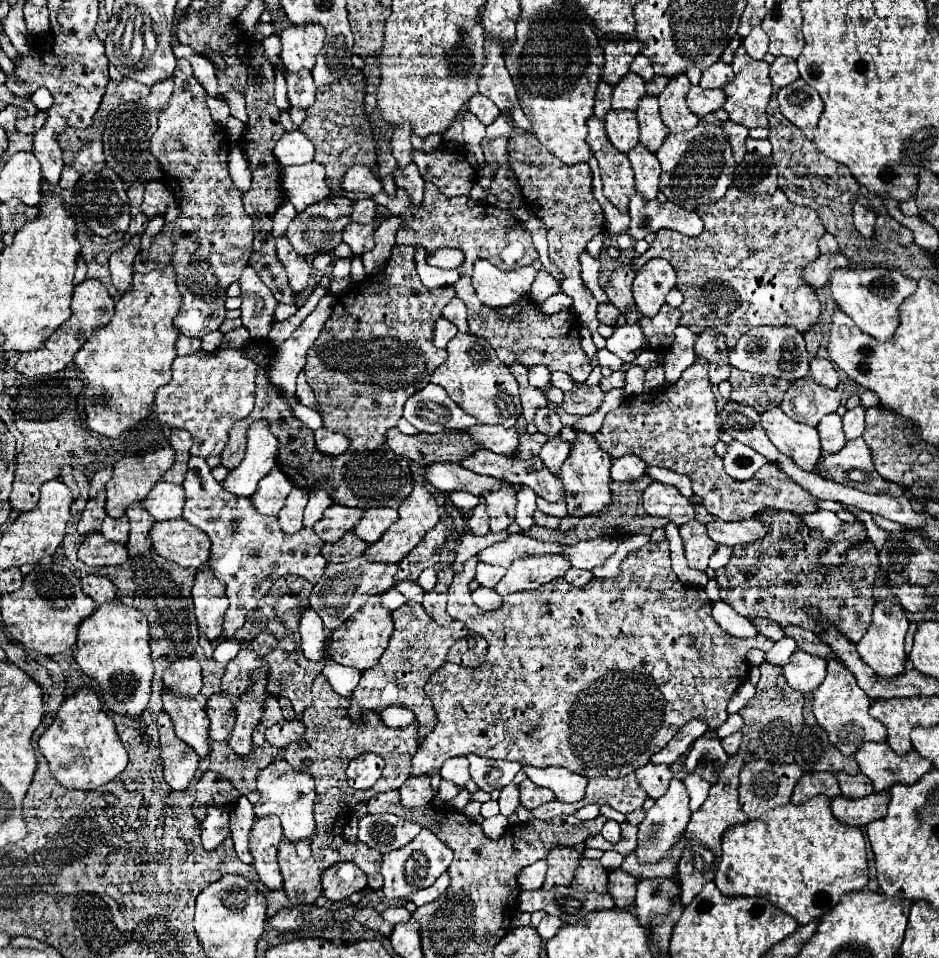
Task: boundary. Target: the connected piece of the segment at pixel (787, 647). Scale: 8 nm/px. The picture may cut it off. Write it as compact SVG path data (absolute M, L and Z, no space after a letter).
M783 638L783 640L779 640L767 654L765 654L765 660L769 662L769 664L777 664L777 666L785 666L787 662L789 662L789 658L793 656L793 652L795 650L799 650L799 646L797 646L797 642L793 640L793 638Z

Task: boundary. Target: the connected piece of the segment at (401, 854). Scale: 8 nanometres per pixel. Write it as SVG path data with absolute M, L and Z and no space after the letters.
M421 830L415 840L411 840L407 846L397 848L395 852L389 852L383 856L381 872L383 872L383 894L387 898L409 898L413 892L423 890L431 886L451 864L453 854L449 854L449 848L439 838L433 838L429 830Z

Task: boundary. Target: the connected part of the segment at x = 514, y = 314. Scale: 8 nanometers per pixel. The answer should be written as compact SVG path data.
M461 276L455 284L455 294L461 298L469 312L469 332L481 338L487 338L495 348L499 360L507 366L513 362L521 362L525 368L535 364L547 366L551 372L561 370L571 374L577 382L583 382L591 374L591 364L587 354L581 348L581 322L573 308L563 308L557 314L545 314L539 304L531 302L529 296L503 306L503 308L489 308L479 302L475 288L471 284L471 276Z

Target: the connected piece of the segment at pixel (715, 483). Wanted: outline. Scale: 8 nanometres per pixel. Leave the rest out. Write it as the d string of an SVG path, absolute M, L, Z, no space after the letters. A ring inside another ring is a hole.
M697 358L683 372L683 378L675 382L675 386L663 386L661 394L641 394L627 398L619 408L605 416L601 430L593 434L599 448L613 458L635 454L647 464L673 468L675 472L689 476L695 496L703 500L703 506L715 518L747 520L765 506L777 510L785 508L801 516L817 512L817 498L787 478L787 474L783 474L783 470L779 470L779 466L773 462L763 466L763 480L751 478L747 482L737 482L723 470L723 460L715 454L719 428L715 422L715 396L711 392L707 370L707 360Z

